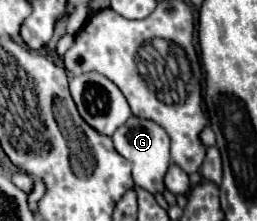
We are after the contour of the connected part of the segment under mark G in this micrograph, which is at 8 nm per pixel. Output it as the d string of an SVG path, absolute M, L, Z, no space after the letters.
M129 117L125 125L121 125L113 135L113 145L121 157L125 157L133 165L133 181L135 185L151 191L161 193L165 189L163 175L169 167L169 135L153 121Z

